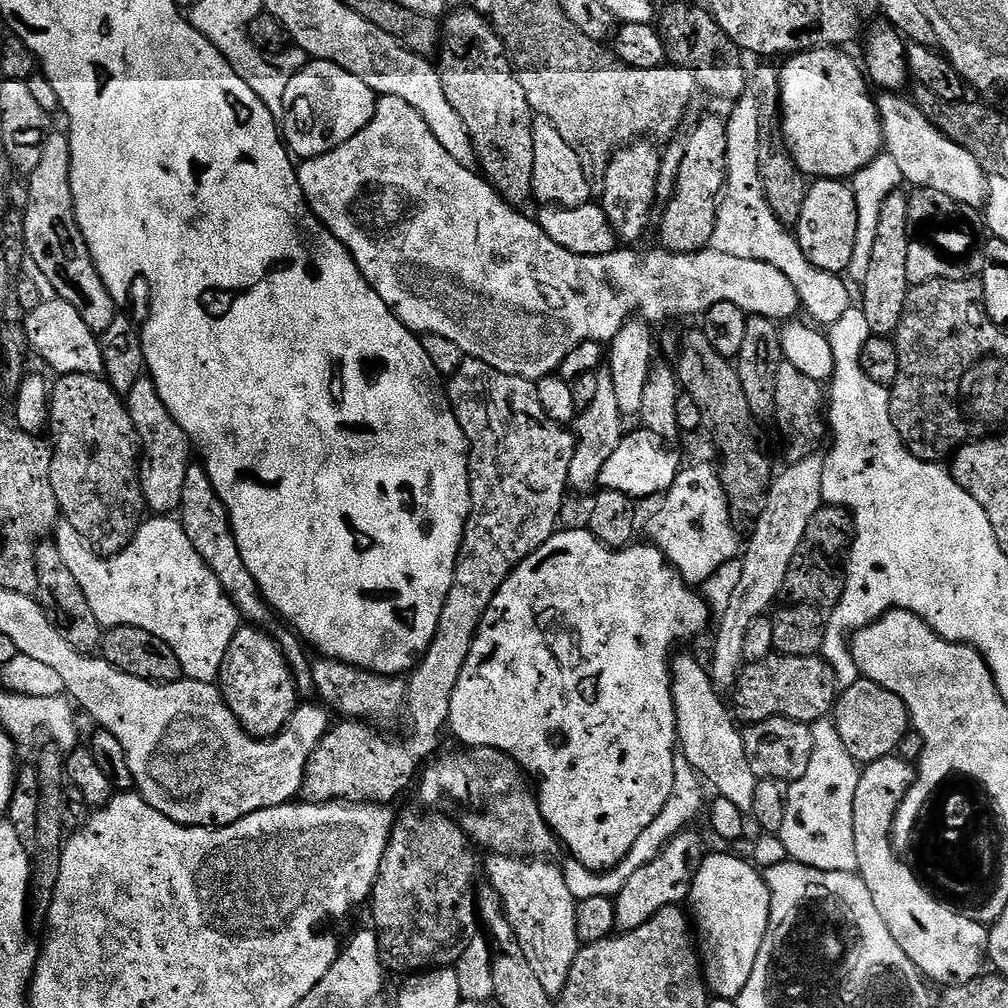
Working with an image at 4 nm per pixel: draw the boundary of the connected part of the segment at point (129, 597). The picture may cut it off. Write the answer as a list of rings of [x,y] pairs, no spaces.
[[[61,519],[57,523],[52,534],[52,542],[58,546],[62,562],[69,567],[70,574],[77,579],[78,586],[82,589],[82,594],[86,595],[90,610],[93,611],[102,628],[109,629],[126,625],[146,630],[147,633],[154,634],[155,637],[166,642],[170,646],[170,650],[174,650],[174,654],[178,657],[178,662],[182,662],[182,670],[187,679],[194,682],[206,682],[207,684],[216,684],[219,681],[220,671],[222,670],[222,658],[226,658],[226,650],[230,650],[230,638],[234,638],[234,634],[242,627],[242,617],[239,610],[234,606],[232,599],[226,594],[222,582],[218,582],[218,578],[214,578],[214,570],[210,570],[210,566],[206,566],[206,562],[202,562],[202,554],[198,554],[198,550],[194,550],[194,546],[190,546],[190,538],[186,538],[186,530],[181,526],[179,519],[145,519],[141,523],[140,529],[136,531],[134,539],[129,542],[126,548],[122,549],[118,556],[103,557],[95,553],[81,538],[81,535],[74,529],[74,526],[70,525],[68,520],[65,519]]]

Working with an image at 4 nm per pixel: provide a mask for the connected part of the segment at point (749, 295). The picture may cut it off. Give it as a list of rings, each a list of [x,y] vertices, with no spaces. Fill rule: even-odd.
[[[381,96],[376,101],[374,116],[350,142],[342,142],[334,150],[330,150],[321,156],[312,156],[299,165],[300,185],[302,194],[306,202],[312,207],[312,212],[319,218],[323,224],[328,227],[330,234],[346,246],[346,250],[354,258],[358,270],[370,282],[372,289],[390,306],[392,313],[403,322],[406,327],[411,328],[417,334],[433,332],[442,334],[442,338],[450,338],[458,350],[462,350],[465,357],[481,360],[494,370],[502,370],[511,376],[519,376],[525,382],[535,382],[543,376],[553,375],[559,369],[562,358],[587,340],[597,342],[610,342],[618,334],[625,320],[632,317],[639,317],[645,322],[652,320],[668,320],[671,316],[696,316],[699,317],[714,302],[734,302],[748,316],[764,316],[775,322],[788,322],[793,319],[792,316],[797,311],[801,311],[802,305],[790,278],[782,270],[770,266],[766,262],[758,262],[750,258],[734,258],[734,254],[722,254],[714,251],[711,246],[702,252],[667,252],[665,248],[659,246],[653,247],[653,252],[648,252],[645,256],[639,256],[636,252],[620,252],[613,250],[610,254],[601,256],[583,256],[574,254],[558,242],[554,242],[540,229],[539,223],[528,216],[523,216],[523,211],[517,210],[513,205],[508,204],[501,198],[500,193],[484,179],[479,171],[462,166],[446,154],[446,150],[438,143],[438,138],[430,134],[430,126],[426,126],[426,118],[410,106],[410,102],[402,102],[402,98],[397,96]]]

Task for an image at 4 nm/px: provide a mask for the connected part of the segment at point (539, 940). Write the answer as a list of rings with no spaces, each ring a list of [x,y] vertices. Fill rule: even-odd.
[[[492,854],[488,860],[487,883],[500,896],[504,912],[508,915],[516,940],[522,946],[522,954],[526,954],[526,962],[530,962],[539,984],[550,997],[559,997],[566,986],[566,978],[570,978],[570,966],[574,966],[574,958],[580,953],[581,943],[578,938],[578,926],[574,926],[576,900],[570,894],[567,875],[560,872],[544,858],[525,858],[522,856],[502,856]]]

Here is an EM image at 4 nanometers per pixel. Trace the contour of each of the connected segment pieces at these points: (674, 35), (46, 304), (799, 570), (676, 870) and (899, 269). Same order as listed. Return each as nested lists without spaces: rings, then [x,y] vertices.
[[[672,4],[661,13],[661,35],[664,37],[665,55],[680,68],[692,68],[706,72],[704,88],[716,96],[740,98],[746,92],[746,76],[741,70],[730,64],[715,64],[716,54],[724,37],[724,31],[718,26],[709,9],[688,4]]]
[[[62,299],[42,300],[41,305],[32,312],[27,313],[24,317],[24,329],[28,335],[29,349],[40,360],[45,360],[50,367],[60,376],[69,376],[71,372],[74,374],[86,374],[87,376],[100,376],[104,370],[102,362],[102,350],[100,349],[100,338],[97,333],[90,330],[90,326],[86,326],[86,322],[82,322],[82,314],[78,314],[78,310],[74,310],[74,306],[70,306],[70,302]]]
[[[822,506],[810,518],[810,526],[806,526],[806,534],[802,534],[802,542],[794,558],[790,558],[790,570],[786,570],[782,596],[788,604],[835,606],[839,602],[844,593],[846,553],[852,531],[852,517],[846,508]]]
[[[696,830],[679,832],[660,851],[658,858],[654,858],[654,862],[646,862],[646,866],[642,866],[642,870],[635,872],[630,882],[626,882],[626,886],[622,886],[620,893],[614,897],[617,929],[620,932],[638,930],[638,926],[642,926],[642,922],[650,922],[650,918],[654,918],[658,910],[683,905],[692,889],[693,862],[699,861],[705,852],[704,844],[700,841]]]
[[[897,190],[882,202],[882,210],[878,214],[878,230],[874,234],[874,246],[870,250],[870,266],[862,277],[862,307],[866,314],[866,322],[870,322],[873,336],[892,336],[900,316],[904,313],[910,287],[906,274],[906,250],[910,243],[908,231],[908,192]]]

